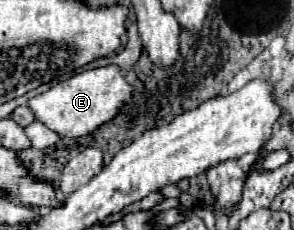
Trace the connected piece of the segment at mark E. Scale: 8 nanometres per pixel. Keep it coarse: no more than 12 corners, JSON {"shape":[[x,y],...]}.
{"shape":[[117,65],[29,99],[35,119],[83,137],[131,99]]}

